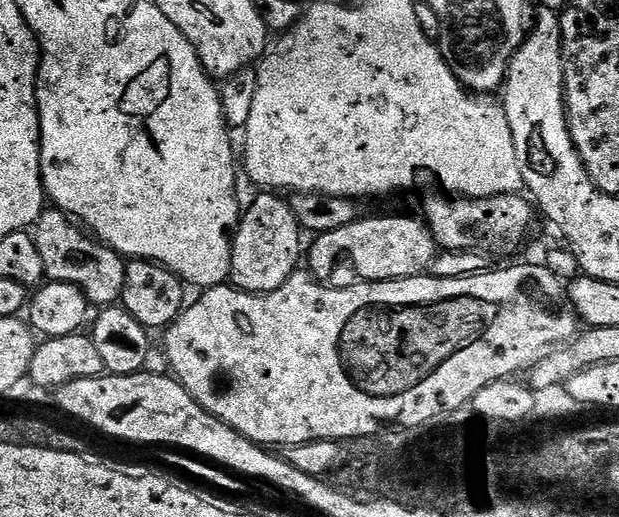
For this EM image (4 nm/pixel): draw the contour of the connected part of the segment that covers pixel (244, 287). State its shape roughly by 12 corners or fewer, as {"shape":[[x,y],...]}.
{"shape":[[260,191],[233,233],[230,283],[266,294],[300,267],[290,199]]}

